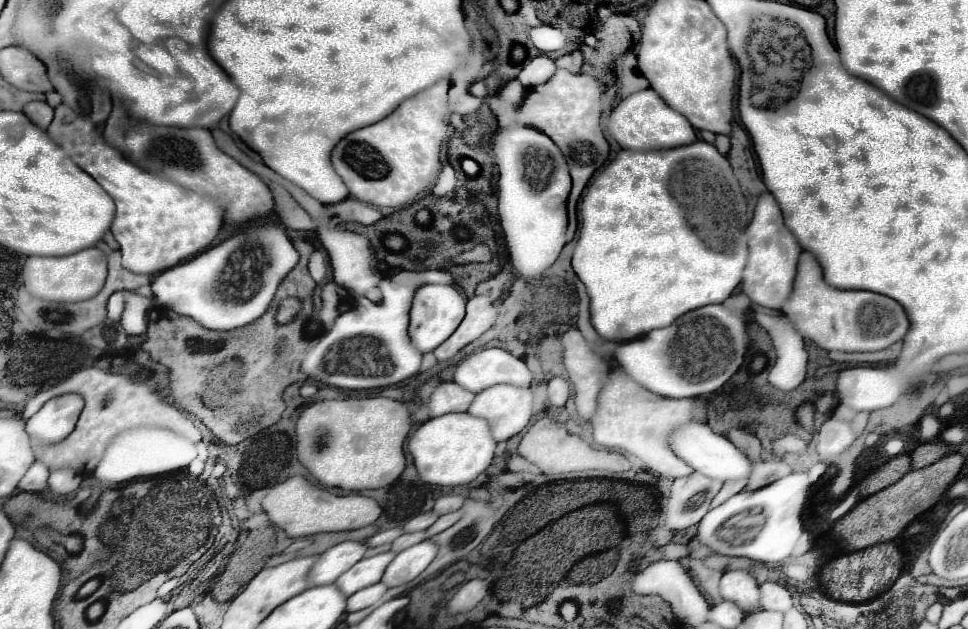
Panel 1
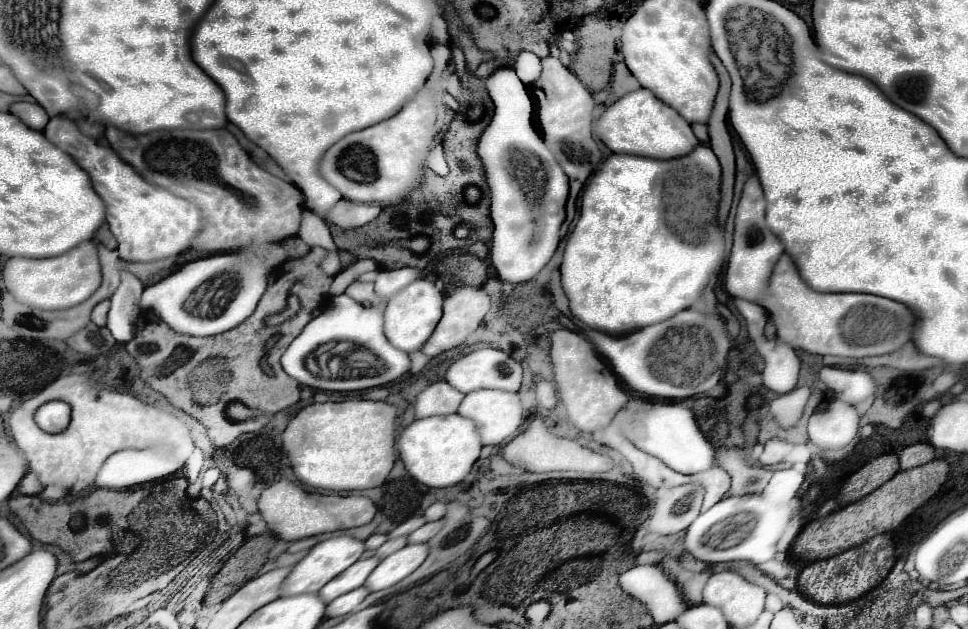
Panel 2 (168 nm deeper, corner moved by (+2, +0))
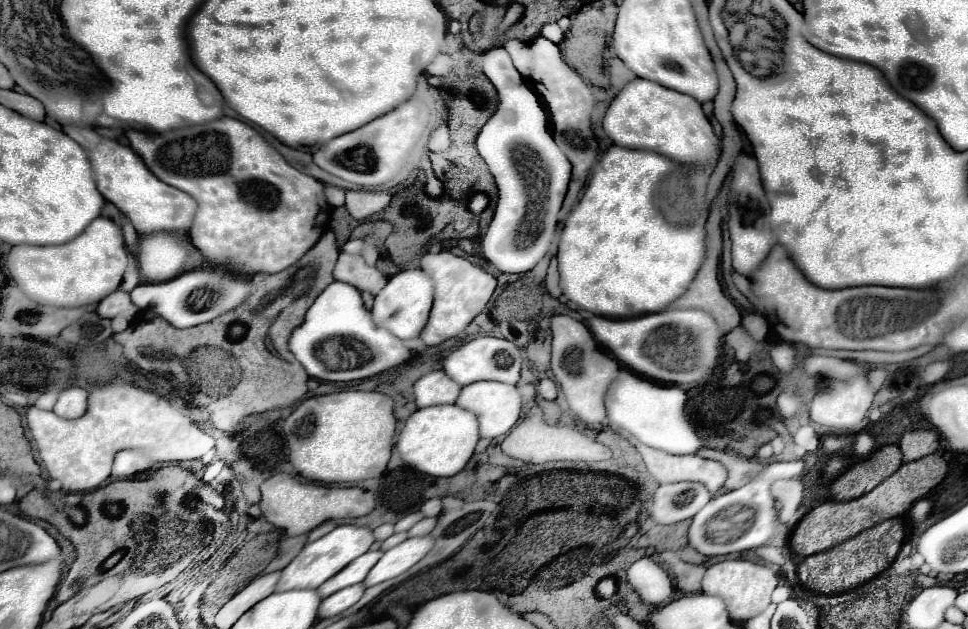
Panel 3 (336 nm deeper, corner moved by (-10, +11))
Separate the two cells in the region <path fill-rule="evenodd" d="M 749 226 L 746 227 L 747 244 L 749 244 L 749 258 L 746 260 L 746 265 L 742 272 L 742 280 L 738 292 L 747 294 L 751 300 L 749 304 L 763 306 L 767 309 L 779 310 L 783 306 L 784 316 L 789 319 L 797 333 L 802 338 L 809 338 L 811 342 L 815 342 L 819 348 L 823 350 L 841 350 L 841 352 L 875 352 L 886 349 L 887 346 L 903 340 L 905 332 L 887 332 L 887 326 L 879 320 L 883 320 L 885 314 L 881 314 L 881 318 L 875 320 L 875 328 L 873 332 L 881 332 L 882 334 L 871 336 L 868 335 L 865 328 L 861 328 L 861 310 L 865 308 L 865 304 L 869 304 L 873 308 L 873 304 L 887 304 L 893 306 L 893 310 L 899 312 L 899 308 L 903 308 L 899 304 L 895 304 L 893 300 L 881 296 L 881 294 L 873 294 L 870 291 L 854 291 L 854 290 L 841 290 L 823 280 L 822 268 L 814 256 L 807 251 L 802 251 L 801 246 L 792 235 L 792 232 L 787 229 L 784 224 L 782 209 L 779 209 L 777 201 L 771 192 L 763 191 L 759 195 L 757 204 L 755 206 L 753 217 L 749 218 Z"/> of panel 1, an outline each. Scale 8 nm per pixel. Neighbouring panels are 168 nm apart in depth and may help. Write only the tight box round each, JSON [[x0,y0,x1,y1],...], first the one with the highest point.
[[738,191,802,310],[784,251,905,352]]

